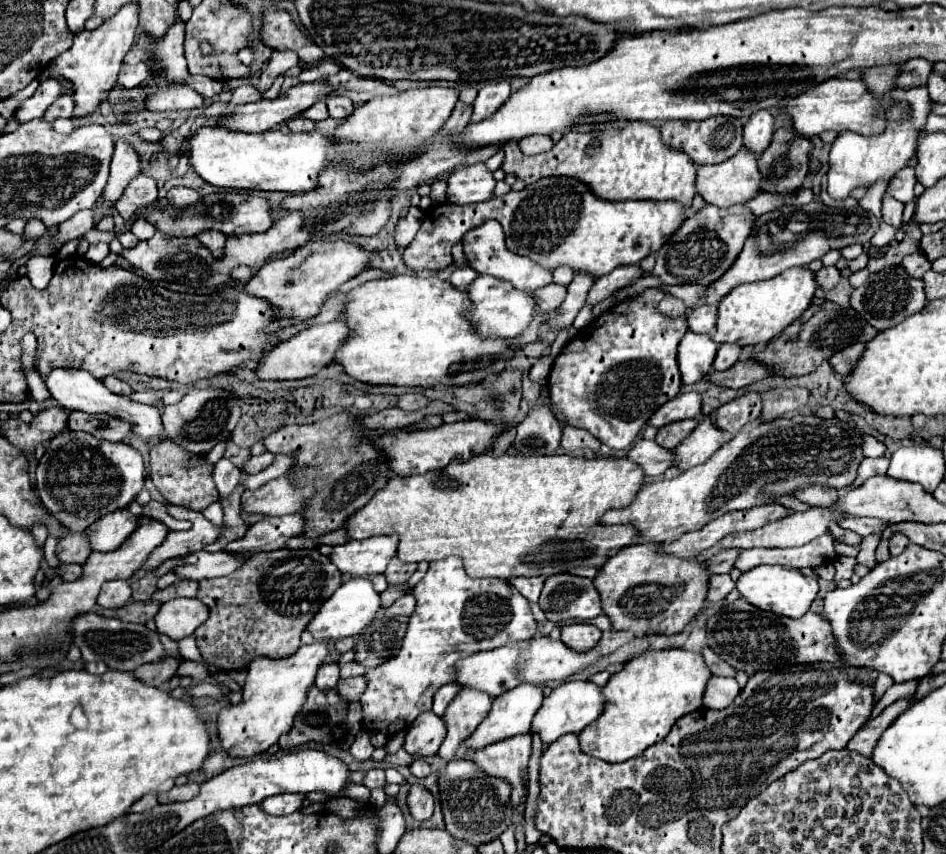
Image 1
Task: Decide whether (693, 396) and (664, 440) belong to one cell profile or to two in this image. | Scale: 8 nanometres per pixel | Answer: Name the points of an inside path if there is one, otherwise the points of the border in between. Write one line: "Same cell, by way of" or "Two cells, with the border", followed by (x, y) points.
Two cells, with the border (658, 428), (664, 427), (669, 423), (674, 423), (675, 421), (684, 421), (685, 419), (696, 418), (699, 419)

